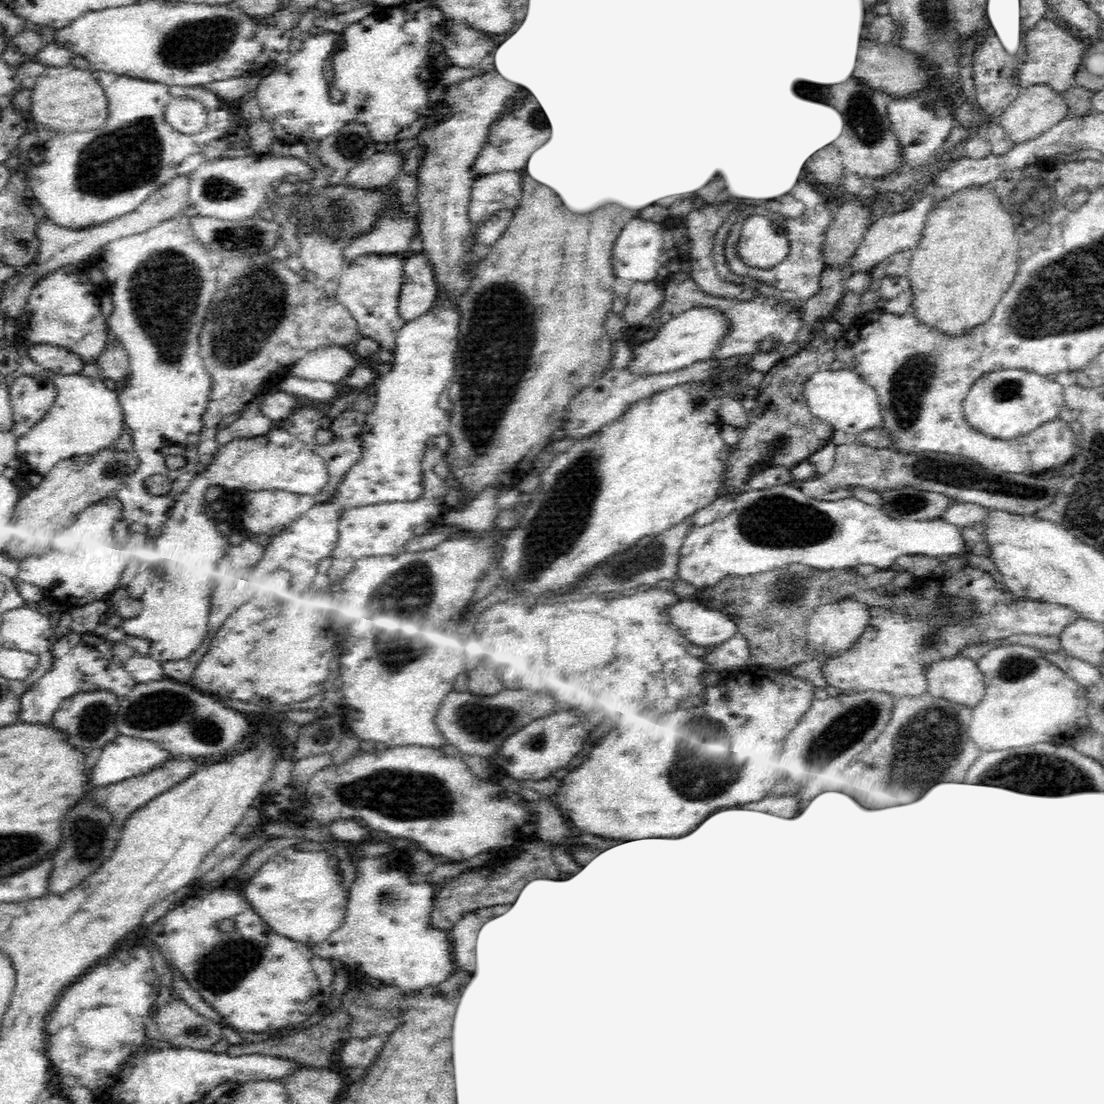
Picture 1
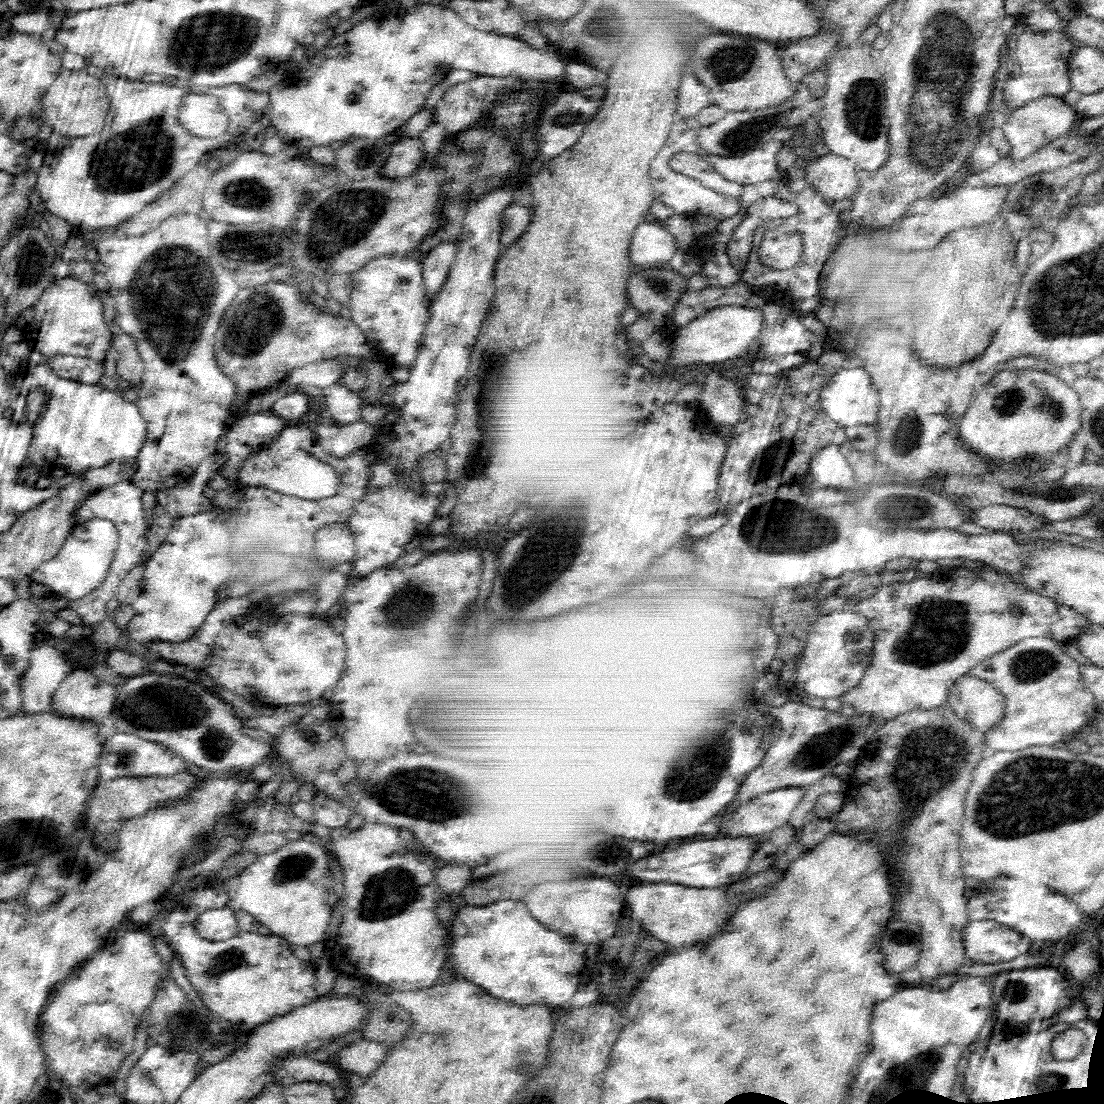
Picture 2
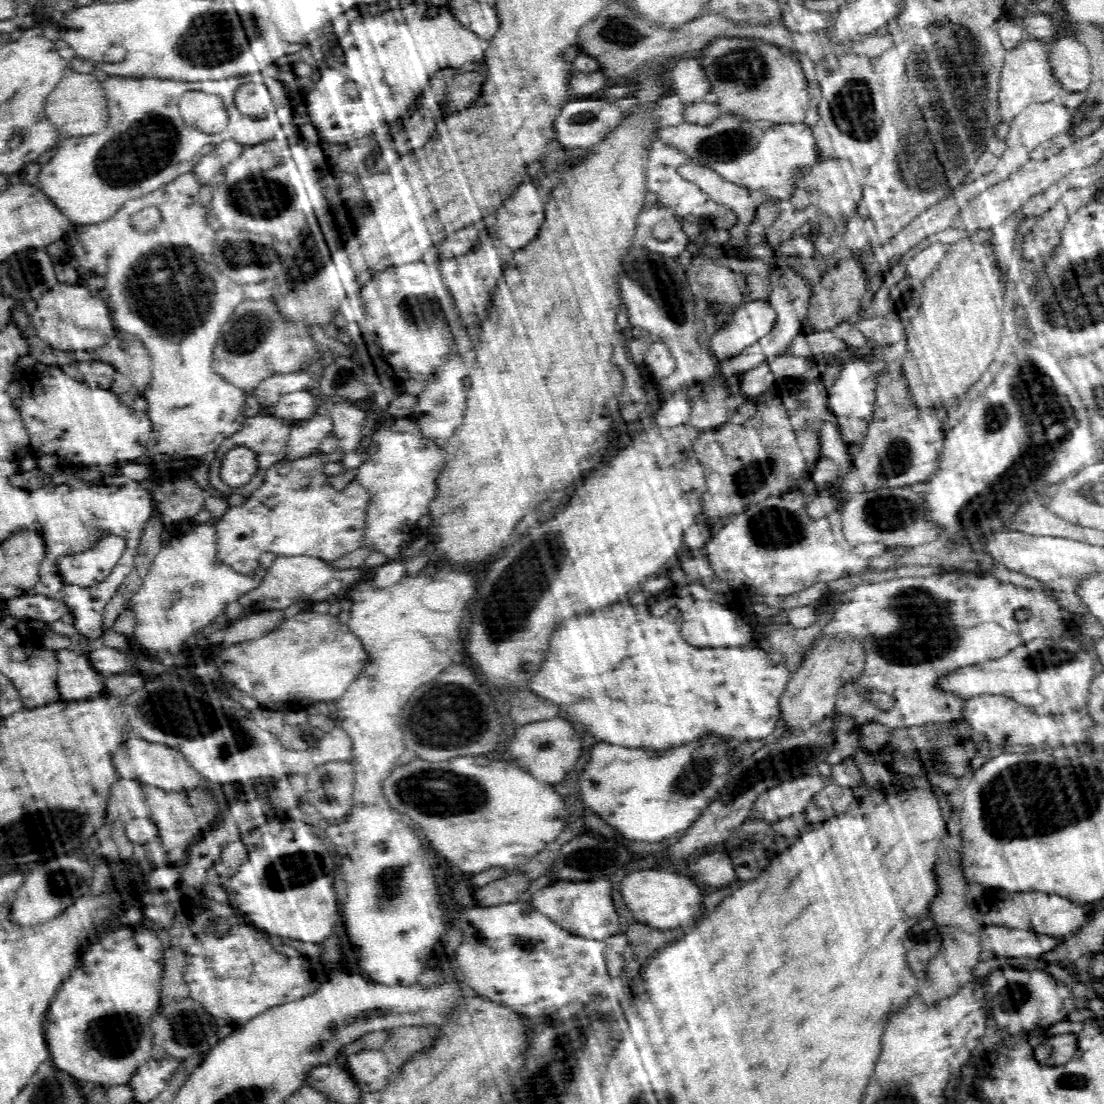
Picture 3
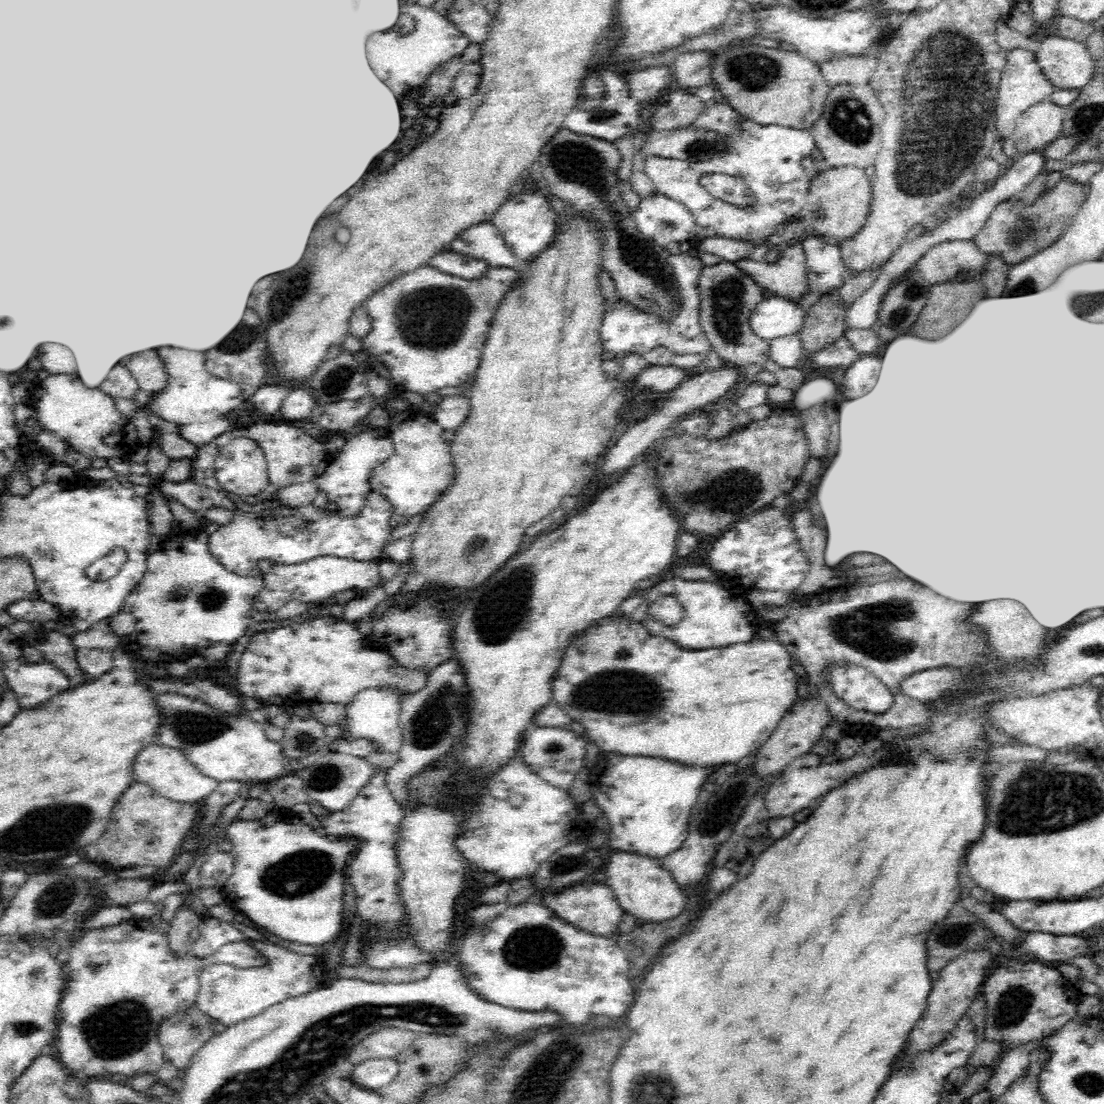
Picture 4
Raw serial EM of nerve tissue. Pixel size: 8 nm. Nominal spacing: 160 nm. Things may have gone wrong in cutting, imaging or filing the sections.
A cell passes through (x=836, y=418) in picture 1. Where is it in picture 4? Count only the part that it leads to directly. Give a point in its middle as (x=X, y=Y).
(x=868, y=378)

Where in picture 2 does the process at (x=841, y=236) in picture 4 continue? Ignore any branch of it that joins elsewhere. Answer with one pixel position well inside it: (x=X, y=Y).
(x=835, y=177)

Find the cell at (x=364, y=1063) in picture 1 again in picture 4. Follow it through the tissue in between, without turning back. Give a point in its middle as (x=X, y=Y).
(x=375, y=1073)

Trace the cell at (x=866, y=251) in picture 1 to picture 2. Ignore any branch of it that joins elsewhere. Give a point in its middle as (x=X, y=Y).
(x=968, y=207)

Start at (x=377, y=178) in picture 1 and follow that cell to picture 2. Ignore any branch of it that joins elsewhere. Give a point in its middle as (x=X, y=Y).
(x=405, y=155)

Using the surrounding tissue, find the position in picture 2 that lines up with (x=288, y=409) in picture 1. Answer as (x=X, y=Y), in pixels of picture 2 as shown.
(x=296, y=411)

